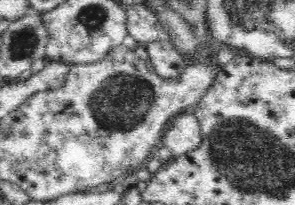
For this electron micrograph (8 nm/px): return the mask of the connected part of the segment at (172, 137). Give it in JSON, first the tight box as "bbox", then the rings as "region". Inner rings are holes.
{"bbox":[162,111,201,157],"region":[[[190,111],[175,116],[171,129],[165,131],[162,137],[163,145],[171,151],[172,157],[189,153],[201,139],[198,119]]]}

